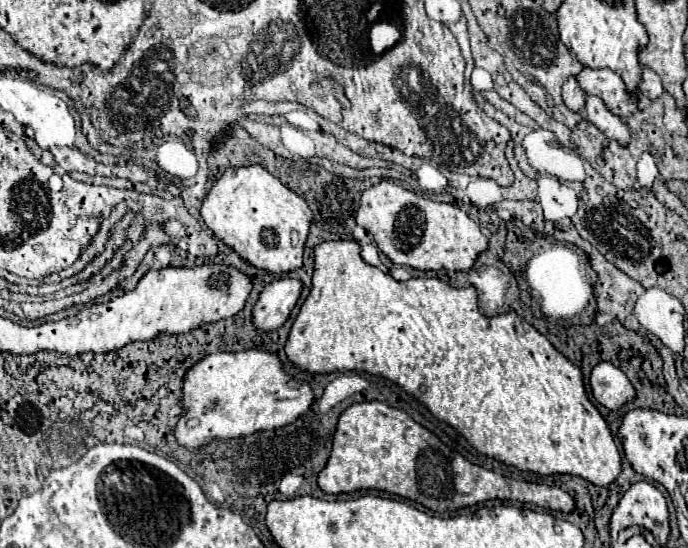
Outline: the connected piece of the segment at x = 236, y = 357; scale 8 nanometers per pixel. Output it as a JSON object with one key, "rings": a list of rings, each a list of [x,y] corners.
{"rings":[[[257,349],[213,353],[201,359],[185,377],[185,415],[179,419],[175,435],[187,449],[197,449],[211,439],[233,439],[289,425],[305,415],[313,401],[315,397],[311,385],[289,377],[275,353]]]}

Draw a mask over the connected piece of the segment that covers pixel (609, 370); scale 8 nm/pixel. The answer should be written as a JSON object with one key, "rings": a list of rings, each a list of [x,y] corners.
{"rings":[[[599,363],[591,373],[593,397],[607,409],[623,407],[627,401],[635,399],[635,387],[629,383],[627,375],[611,363]]]}

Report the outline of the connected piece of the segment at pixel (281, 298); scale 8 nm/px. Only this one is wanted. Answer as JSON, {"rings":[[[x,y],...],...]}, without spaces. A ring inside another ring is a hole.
{"rings":[[[283,277],[275,279],[261,291],[261,297],[253,311],[253,323],[261,331],[279,329],[287,319],[293,307],[299,301],[303,283],[299,279]]]}

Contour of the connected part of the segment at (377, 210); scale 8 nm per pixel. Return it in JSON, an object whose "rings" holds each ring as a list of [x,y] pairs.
{"rings":[[[381,181],[363,191],[357,225],[375,239],[377,247],[395,265],[419,271],[469,271],[477,255],[487,249],[487,237],[481,233],[481,227],[457,205],[431,201],[391,181]]]}

